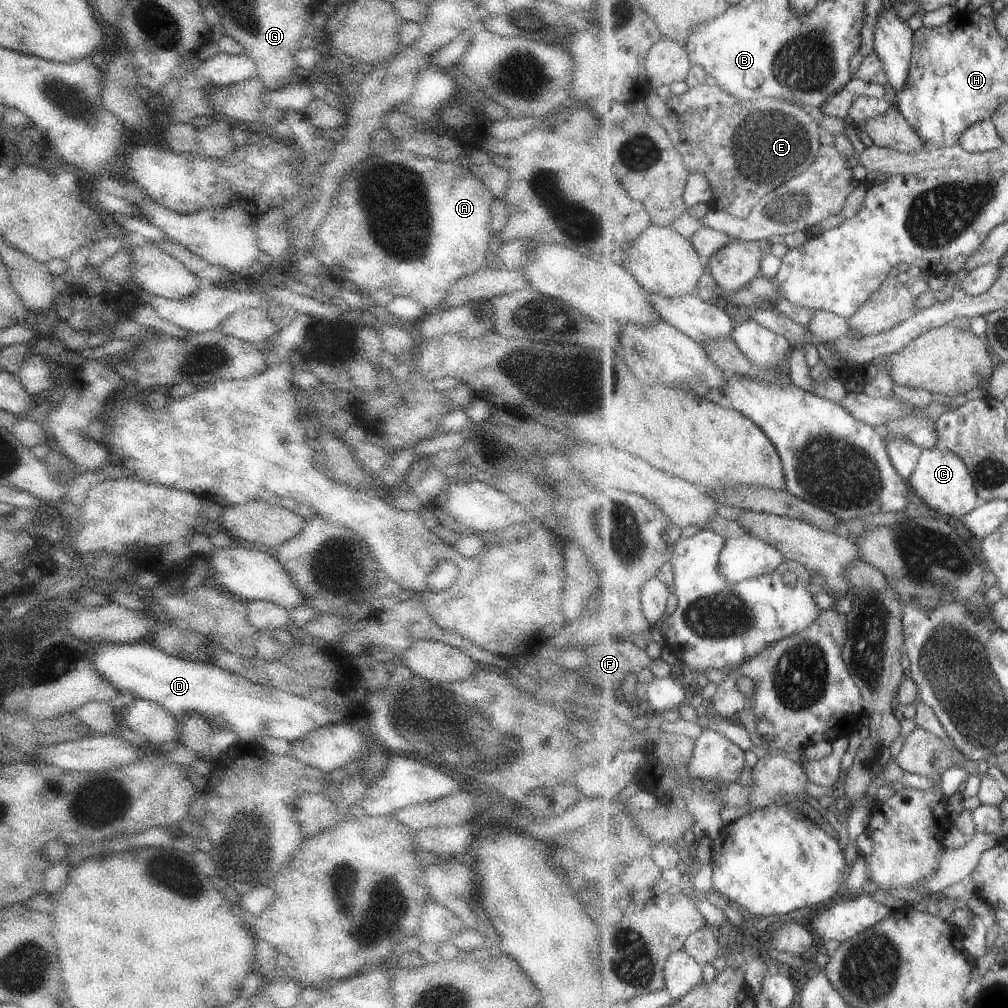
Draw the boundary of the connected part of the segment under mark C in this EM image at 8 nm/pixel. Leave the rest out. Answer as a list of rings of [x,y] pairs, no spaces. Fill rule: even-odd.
[[[935,447],[926,449],[919,461],[916,473],[911,477],[917,494],[932,508],[944,514],[964,518],[985,504],[980,497],[976,480],[962,455],[953,450]]]

